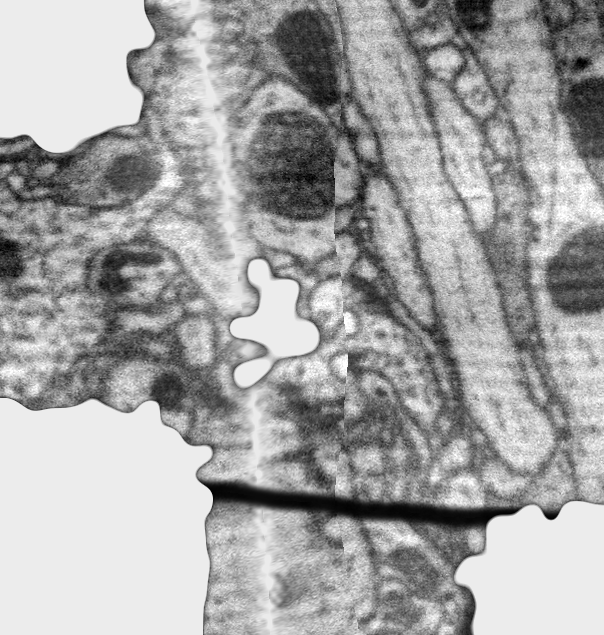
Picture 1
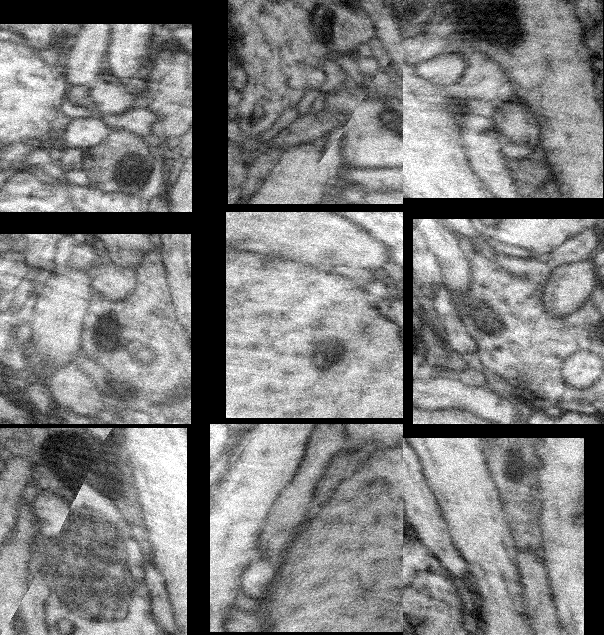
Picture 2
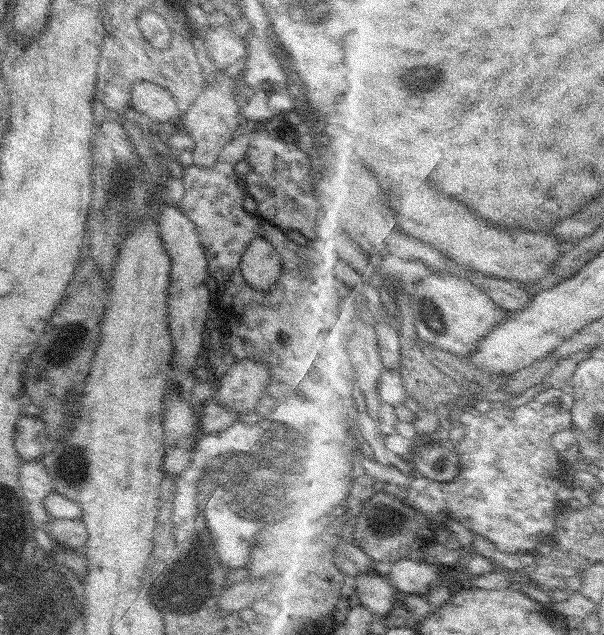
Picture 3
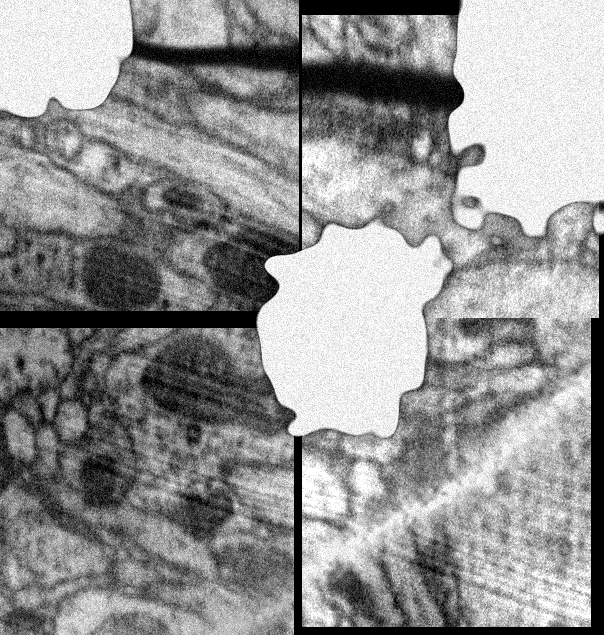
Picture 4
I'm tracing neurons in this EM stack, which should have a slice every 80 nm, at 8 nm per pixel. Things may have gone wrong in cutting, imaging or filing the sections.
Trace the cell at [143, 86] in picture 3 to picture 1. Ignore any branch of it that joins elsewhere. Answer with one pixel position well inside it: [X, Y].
[495, 477]

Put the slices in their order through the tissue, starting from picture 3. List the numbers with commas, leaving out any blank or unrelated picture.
3, 2, 1, 4

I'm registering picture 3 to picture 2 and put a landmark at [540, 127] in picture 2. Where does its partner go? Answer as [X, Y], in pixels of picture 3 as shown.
[12, 418]

